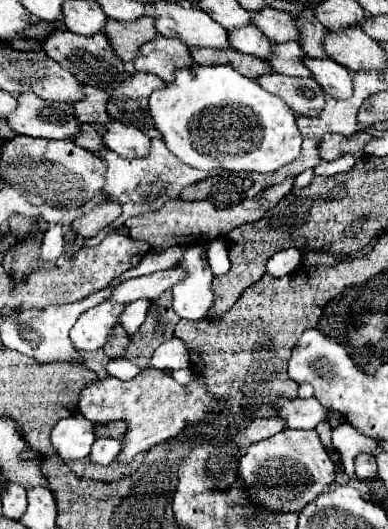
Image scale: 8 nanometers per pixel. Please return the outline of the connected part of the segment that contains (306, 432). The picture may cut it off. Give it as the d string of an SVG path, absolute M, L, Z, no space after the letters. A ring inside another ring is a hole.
M284 429L274 437L252 445L240 459L240 479L246 483L250 497L270 511L302 511L306 503L334 483L334 475L336 465L328 457L314 429ZM268 483L274 485L268 487Z

